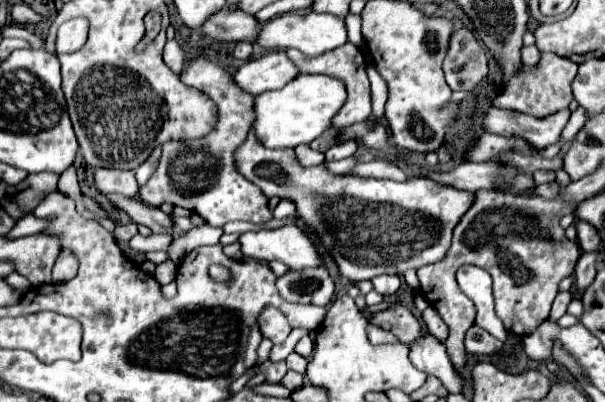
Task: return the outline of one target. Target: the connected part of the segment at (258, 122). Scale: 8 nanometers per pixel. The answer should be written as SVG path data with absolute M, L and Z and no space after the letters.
M299 74L281 90L263 92L255 98L255 122L257 138L267 148L295 148L297 144L311 144L317 136L331 128L333 116L347 100L345 82L325 74Z

